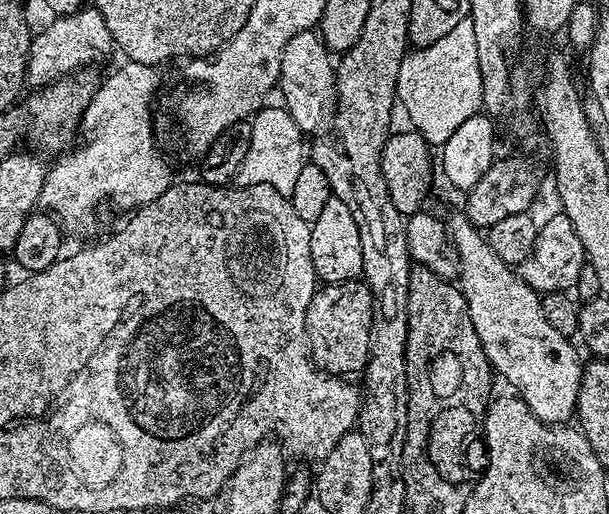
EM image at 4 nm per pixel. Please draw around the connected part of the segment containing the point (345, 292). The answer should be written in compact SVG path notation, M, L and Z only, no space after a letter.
M358 278L339 282L338 284L321 284L311 298L305 315L305 333L309 343L309 359L318 369L328 372L330 376L352 377L352 372L364 373L365 364L369 361L371 346L371 322L373 321L373 295L364 279Z

